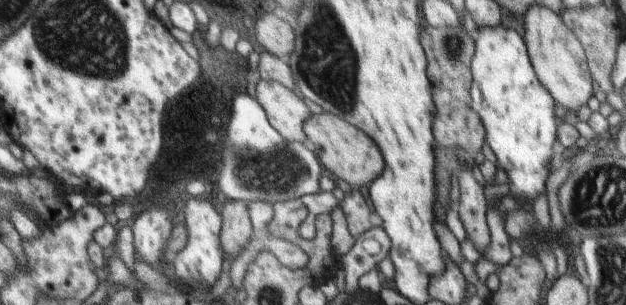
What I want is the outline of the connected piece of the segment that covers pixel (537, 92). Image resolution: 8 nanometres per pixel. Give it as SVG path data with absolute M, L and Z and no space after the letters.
M501 23L495 27L479 27L474 38L474 50L470 61L471 109L477 113L483 125L485 143L496 157L496 165L507 175L507 187L510 195L520 204L533 203L535 195L545 194L545 179L551 173L551 147L555 143L555 119L553 119L553 98L547 87L543 85L535 74L530 61L526 41L504 28Z

